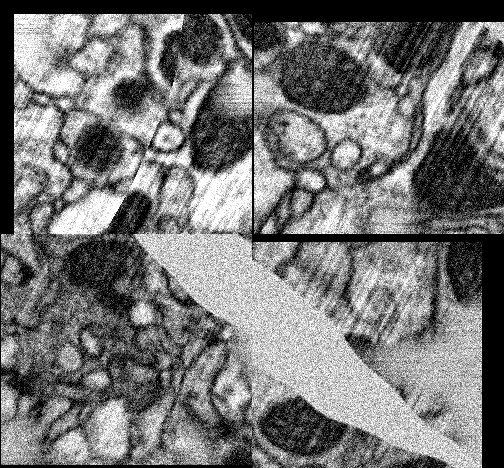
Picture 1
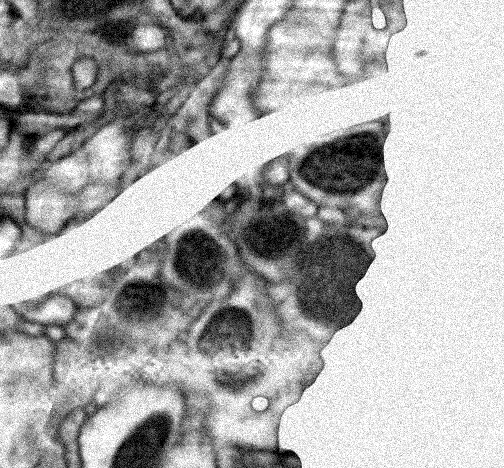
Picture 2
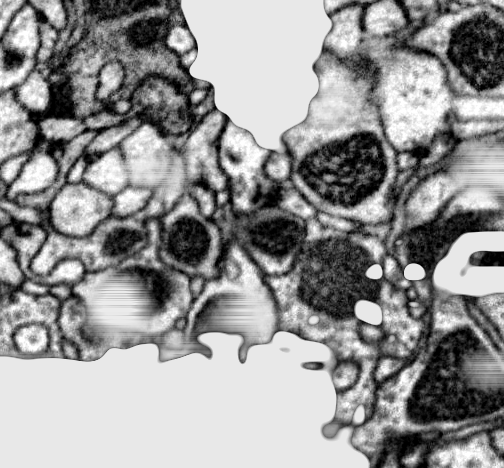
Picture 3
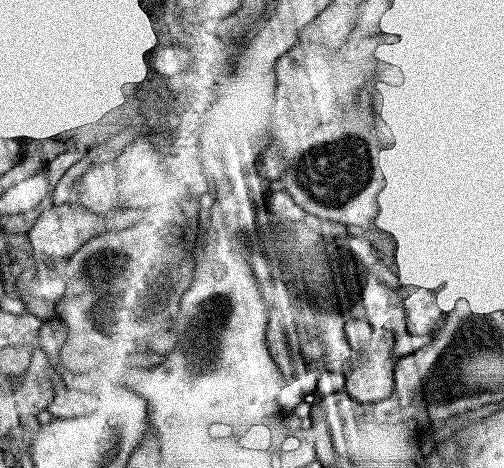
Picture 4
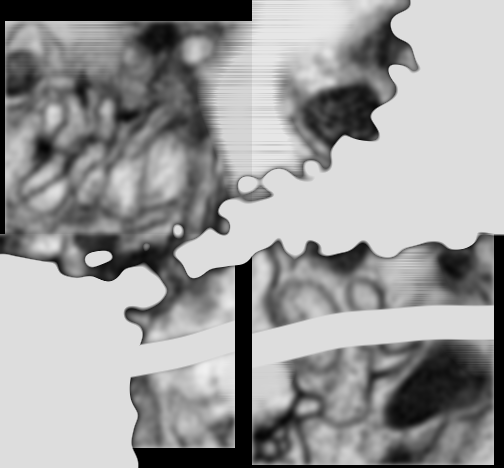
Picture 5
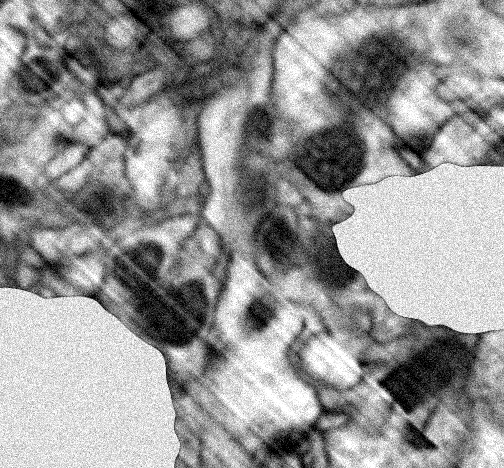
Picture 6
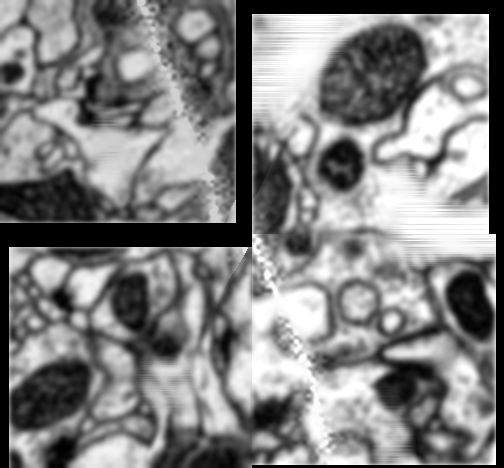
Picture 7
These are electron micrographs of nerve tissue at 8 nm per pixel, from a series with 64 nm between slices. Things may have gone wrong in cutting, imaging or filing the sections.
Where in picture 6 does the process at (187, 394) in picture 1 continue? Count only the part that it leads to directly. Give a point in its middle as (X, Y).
(188, 181)

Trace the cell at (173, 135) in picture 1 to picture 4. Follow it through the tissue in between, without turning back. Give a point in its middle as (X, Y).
(140, 360)

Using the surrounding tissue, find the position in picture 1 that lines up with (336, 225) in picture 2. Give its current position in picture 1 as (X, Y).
(319, 38)

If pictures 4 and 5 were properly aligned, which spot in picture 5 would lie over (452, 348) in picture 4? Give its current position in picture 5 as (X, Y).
(427, 364)

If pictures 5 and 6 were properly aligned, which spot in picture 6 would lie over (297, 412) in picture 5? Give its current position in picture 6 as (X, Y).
(321, 426)

